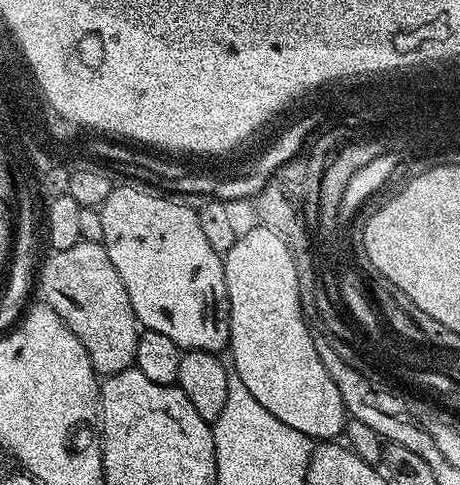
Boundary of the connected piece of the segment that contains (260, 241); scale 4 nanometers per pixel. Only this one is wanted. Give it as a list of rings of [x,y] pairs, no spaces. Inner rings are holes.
[[[268,228],[248,229],[246,234],[224,255],[226,266],[226,294],[230,300],[230,339],[228,356],[234,361],[234,370],[244,379],[244,387],[266,410],[272,411],[280,423],[288,423],[295,431],[319,442],[333,441],[343,436],[348,414],[332,383],[332,375],[324,371],[320,355],[316,355],[315,334],[306,326],[298,294],[295,256],[285,239]]]

